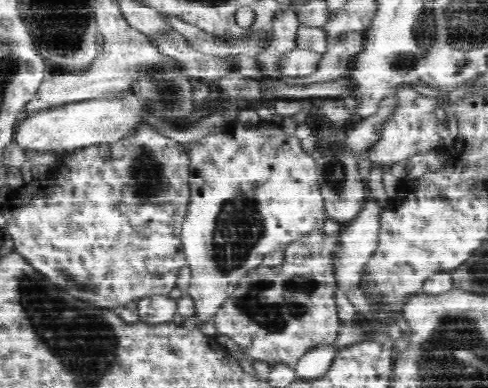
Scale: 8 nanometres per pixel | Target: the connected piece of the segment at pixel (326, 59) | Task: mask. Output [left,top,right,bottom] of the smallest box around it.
[287,31,364,86]

